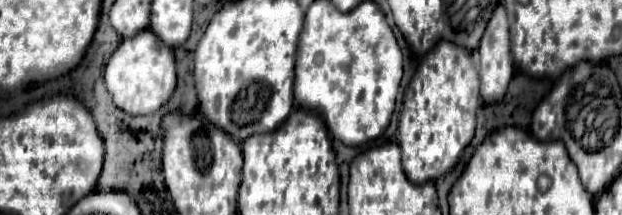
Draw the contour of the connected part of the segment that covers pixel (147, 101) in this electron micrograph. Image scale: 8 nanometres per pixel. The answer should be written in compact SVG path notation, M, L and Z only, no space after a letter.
M150 29L140 31L132 39L124 39L116 53L106 65L106 89L112 95L112 101L124 113L136 115L154 115L162 105L168 103L176 89L176 65L172 49L166 47Z

